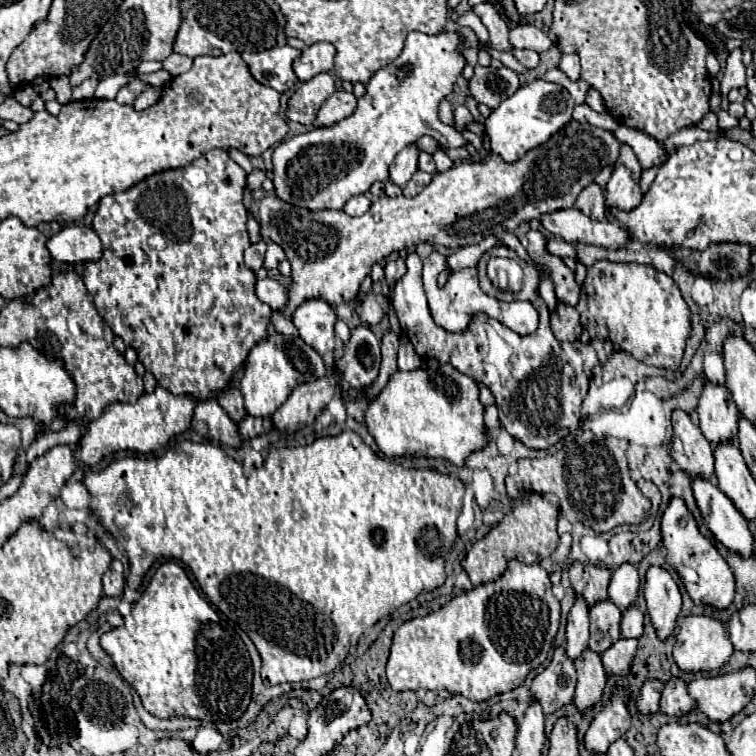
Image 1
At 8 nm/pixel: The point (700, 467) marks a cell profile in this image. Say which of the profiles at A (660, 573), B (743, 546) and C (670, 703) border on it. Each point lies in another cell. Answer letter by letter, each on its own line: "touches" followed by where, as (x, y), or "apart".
A: apart
B: touches (704, 477)
C: apart

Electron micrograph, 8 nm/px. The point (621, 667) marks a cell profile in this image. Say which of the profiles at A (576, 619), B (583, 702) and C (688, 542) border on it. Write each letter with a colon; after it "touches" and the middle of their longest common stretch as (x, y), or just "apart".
A: apart
B: touches (603, 667)
C: apart

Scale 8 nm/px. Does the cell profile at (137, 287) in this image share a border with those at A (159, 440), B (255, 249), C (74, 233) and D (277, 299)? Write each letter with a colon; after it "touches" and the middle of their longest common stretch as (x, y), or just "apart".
A: touches (176, 395)
B: touches (244, 260)
C: touches (101, 246)
D: touches (260, 299)

